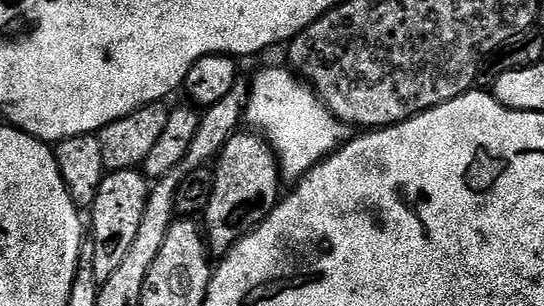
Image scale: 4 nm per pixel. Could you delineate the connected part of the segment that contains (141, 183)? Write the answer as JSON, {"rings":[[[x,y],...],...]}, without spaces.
{"rings":[[[127,168],[117,172],[108,172],[98,194],[94,198],[90,215],[90,242],[94,246],[94,278],[103,282],[118,270],[124,255],[130,251],[130,245],[138,235],[138,225],[142,222],[142,210],[146,210],[146,198],[150,181],[143,171]]]}

